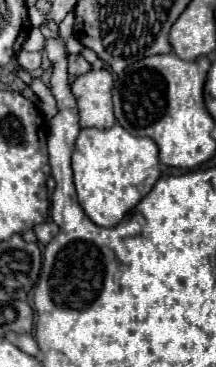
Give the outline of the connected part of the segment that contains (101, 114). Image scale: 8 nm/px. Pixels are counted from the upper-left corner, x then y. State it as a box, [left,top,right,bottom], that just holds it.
[70,68,116,128]

